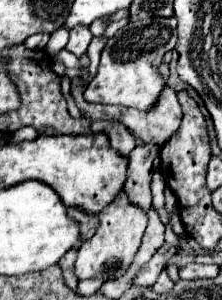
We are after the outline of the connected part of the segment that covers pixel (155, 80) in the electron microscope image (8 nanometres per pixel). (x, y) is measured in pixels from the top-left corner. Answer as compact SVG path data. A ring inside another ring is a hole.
M148 18L120 28L102 50L100 66L90 86L84 92L88 102L118 104L138 110L148 110L164 88L164 78L158 72L162 58L176 46L176 18Z

